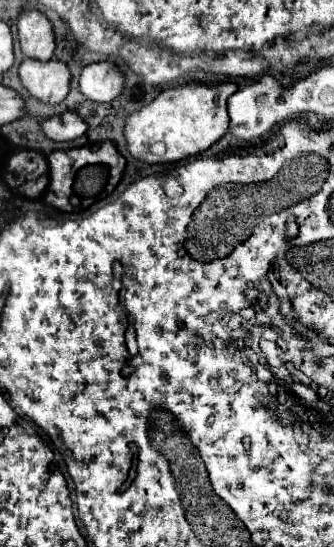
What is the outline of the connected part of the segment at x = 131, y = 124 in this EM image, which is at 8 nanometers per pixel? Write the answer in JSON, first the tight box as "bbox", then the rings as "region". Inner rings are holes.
{"bbox":[125,82,237,162],"region":[[[191,82],[187,86],[167,88],[163,90],[151,104],[143,106],[139,112],[131,114],[125,124],[125,138],[129,144],[129,152],[143,162],[177,162],[187,156],[195,156],[215,144],[229,128],[227,114],[227,98],[237,92],[235,82],[225,84],[199,84]],[[155,142],[165,142],[163,154],[153,154],[151,146]]]}

